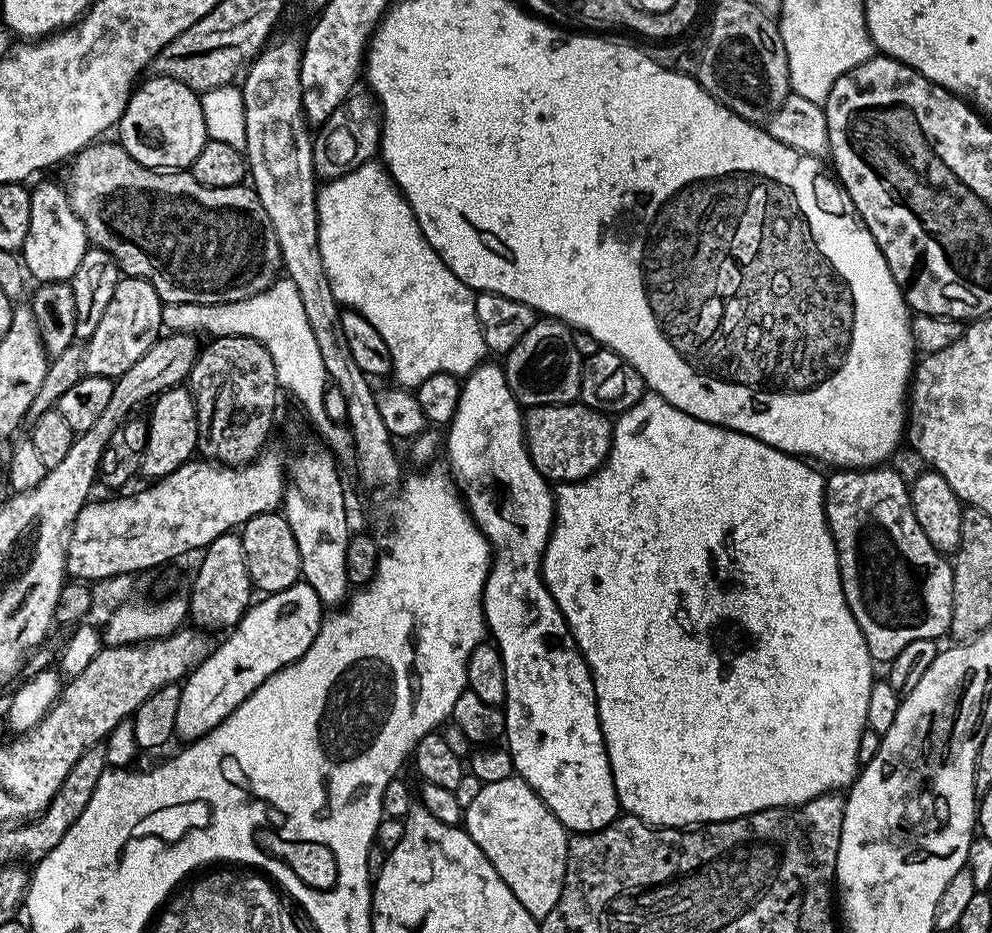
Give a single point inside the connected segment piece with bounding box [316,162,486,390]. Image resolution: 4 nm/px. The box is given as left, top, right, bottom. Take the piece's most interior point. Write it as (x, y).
(379, 264)

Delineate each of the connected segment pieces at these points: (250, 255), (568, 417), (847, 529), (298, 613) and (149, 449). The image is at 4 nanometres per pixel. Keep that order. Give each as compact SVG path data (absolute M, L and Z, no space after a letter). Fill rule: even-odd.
M93 142L89 144L88 147L77 152L75 156L71 157L70 165L72 164L72 169L68 172L66 191L68 193L70 206L74 212L78 214L78 218L81 222L84 223L89 245L109 252L109 254L114 257L117 264L119 264L121 273L123 273L124 276L133 276L134 278L142 278L143 280L150 281L154 286L154 290L158 290L161 301L165 304L234 303L265 291L275 283L282 272L280 247L278 246L278 238L274 234L274 226L270 222L266 210L262 210L262 202L258 198L255 188L245 186L244 184L235 184L234 186L226 186L225 188L202 186L202 182L198 182L192 177L191 171L147 168L139 164L134 158L130 158L130 154L119 142L112 142L112 144L104 143L105 142Z
M543 404L524 412L524 441L530 458L549 482L575 482L592 476L608 462L614 424L605 413L584 404Z
M892 466L845 468L833 471L833 476L824 481L824 509L836 543L844 597L876 662L891 662L910 642L939 641L940 635L948 632L954 602L952 560L938 551L918 526L918 518L912 513L909 481L888 467Z
M303 582L257 599L235 628L225 635L228 637L221 644L217 643L208 657L184 677L180 684L176 736L184 739L184 742L191 742L201 740L210 730L217 728L234 709L246 702L246 698L250 698L250 694L254 694L254 690L258 690L258 686L262 686L262 682L266 682L266 678L290 666L298 658L302 658L306 650L310 650L314 638L318 638L320 622L325 615L318 594L314 594L314 586Z
M184 386L167 388L165 392L160 393L151 401L151 408L152 416L147 417L146 450L142 454L139 475L159 478L169 476L174 470L178 470L197 455L198 410L191 391Z

